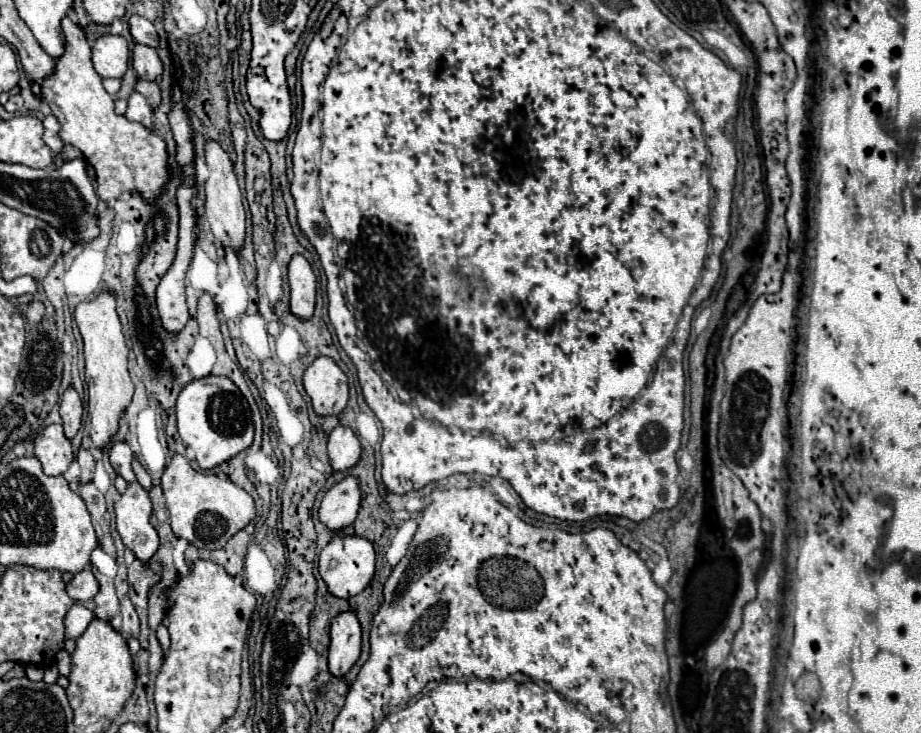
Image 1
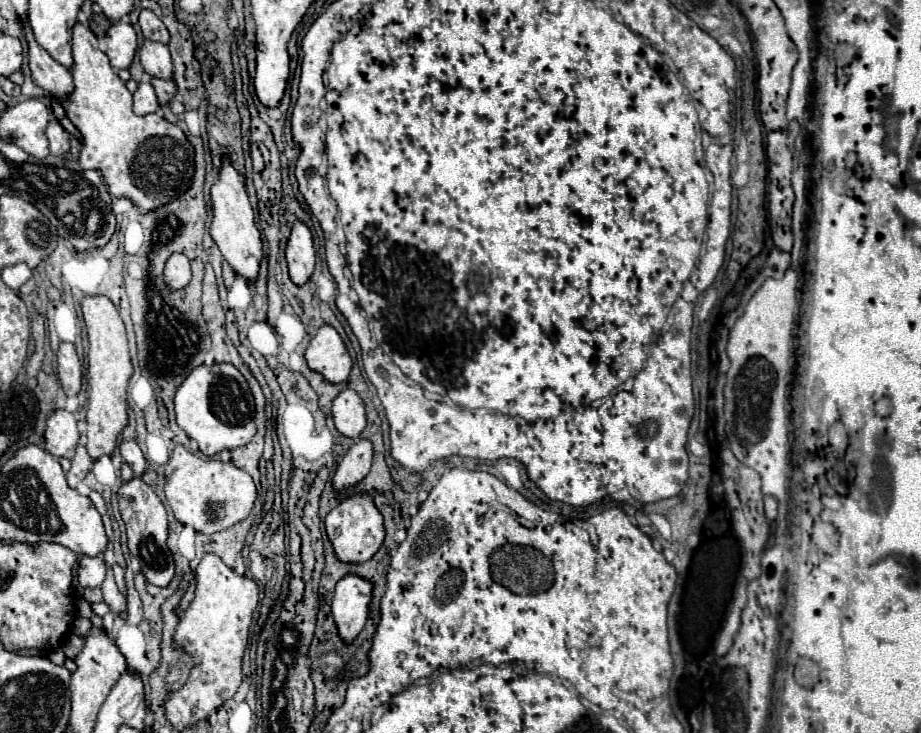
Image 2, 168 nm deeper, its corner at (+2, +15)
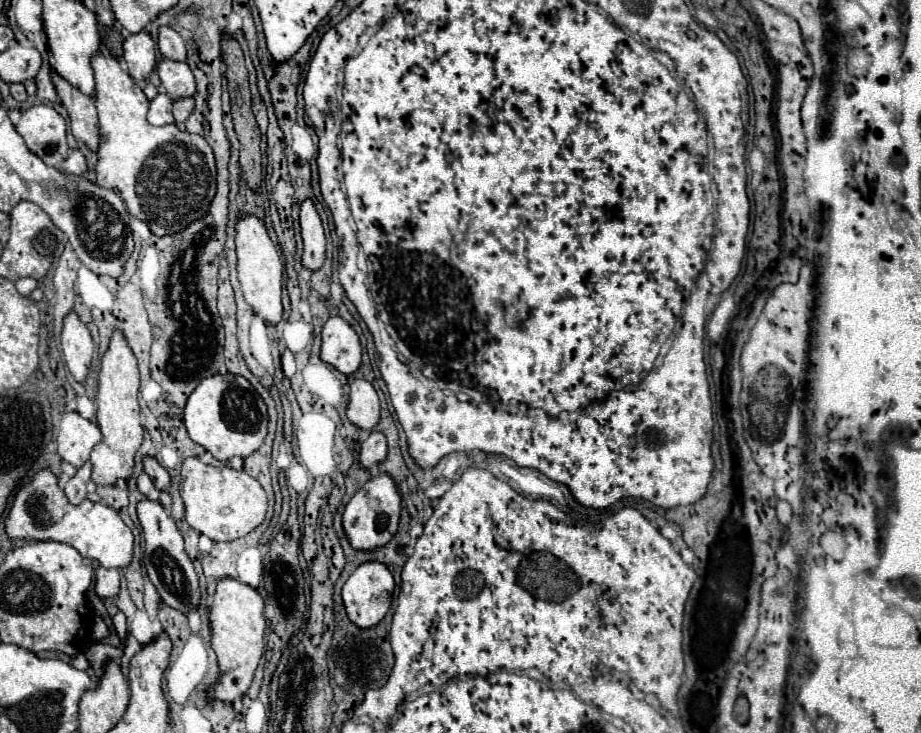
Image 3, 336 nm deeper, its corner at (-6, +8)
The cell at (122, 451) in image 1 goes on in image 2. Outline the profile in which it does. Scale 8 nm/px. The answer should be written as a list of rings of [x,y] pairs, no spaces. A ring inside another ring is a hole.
[[[126,440],[126,442],[122,442],[122,444],[120,444],[120,454],[122,454],[124,462],[132,466],[134,476],[140,478],[140,476],[146,472],[146,468],[148,468],[146,458],[144,458],[140,446],[138,446],[134,440]]]

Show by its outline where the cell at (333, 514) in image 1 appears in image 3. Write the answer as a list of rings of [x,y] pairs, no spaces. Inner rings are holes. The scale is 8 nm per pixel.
[[[372,433],[360,447],[358,465],[362,469],[372,469],[386,459],[386,439],[382,433]]]

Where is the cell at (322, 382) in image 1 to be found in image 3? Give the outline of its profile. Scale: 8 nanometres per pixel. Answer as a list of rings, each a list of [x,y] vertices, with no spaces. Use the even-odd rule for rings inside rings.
[[[330,317],[322,329],[320,359],[344,375],[354,375],[360,367],[362,347],[354,329],[342,317]]]

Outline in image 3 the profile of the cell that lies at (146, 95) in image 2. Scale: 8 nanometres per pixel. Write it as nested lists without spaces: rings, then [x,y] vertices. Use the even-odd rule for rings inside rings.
[[[160,93],[160,95],[156,95],[156,97],[150,101],[148,123],[150,123],[150,125],[174,123],[174,117],[172,117],[172,99],[168,99],[166,93]]]

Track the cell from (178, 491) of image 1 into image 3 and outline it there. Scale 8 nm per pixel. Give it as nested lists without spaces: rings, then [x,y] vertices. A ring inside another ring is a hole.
[[[188,457],[182,463],[180,497],[188,525],[212,541],[232,541],[254,531],[264,521],[268,505],[262,485],[246,471],[236,471],[228,465],[212,467],[196,457]]]

